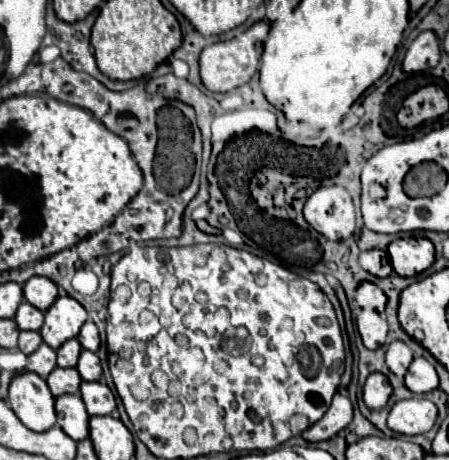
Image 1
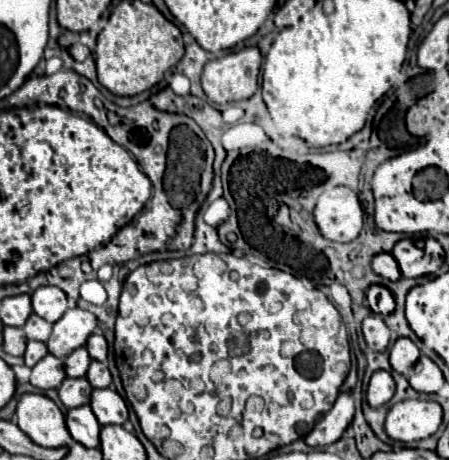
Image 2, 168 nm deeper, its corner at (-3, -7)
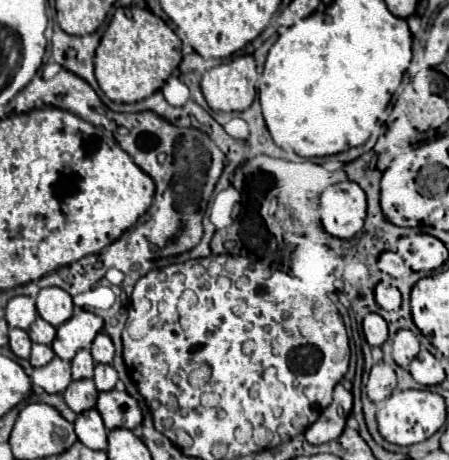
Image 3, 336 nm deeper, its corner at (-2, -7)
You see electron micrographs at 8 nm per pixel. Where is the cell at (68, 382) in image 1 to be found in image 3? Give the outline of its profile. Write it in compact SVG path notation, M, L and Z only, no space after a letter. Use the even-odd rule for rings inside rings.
M74 380L64 392L64 400L76 414L80 414L94 408L94 400L98 398L98 394L100 392L92 380Z

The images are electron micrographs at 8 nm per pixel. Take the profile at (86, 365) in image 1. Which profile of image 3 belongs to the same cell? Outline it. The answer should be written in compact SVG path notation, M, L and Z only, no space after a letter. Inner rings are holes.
M96 364L92 380L98 390L114 390L114 386L118 382L118 374L116 374L114 366L110 366L110 364Z

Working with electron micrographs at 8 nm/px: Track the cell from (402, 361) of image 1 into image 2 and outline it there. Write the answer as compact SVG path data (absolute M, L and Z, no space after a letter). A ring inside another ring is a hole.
M401 337L391 347L391 367L395 372L399 372L399 374L407 376L407 374L411 372L411 368L415 366L415 362L419 362L419 358L421 358L421 356L426 355L421 353L421 350L415 342L411 342L407 337Z

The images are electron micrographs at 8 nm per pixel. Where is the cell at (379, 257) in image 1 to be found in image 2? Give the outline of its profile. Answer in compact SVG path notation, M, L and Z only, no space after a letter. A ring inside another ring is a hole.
M377 254L371 264L373 264L373 272L379 274L379 276L383 276L383 278L389 278L389 280L401 278L401 272L397 268L395 258L389 256L389 254Z

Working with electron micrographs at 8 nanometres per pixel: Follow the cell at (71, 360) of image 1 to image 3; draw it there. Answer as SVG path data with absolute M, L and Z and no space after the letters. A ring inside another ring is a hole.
M90 350L78 352L78 354L74 356L74 360L70 362L70 366L72 366L72 378L74 378L74 380L92 378L94 364L96 364L96 360L90 356Z

